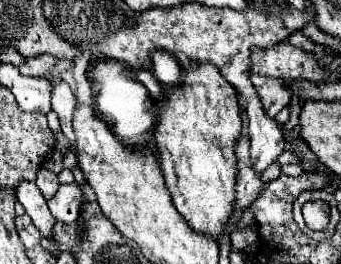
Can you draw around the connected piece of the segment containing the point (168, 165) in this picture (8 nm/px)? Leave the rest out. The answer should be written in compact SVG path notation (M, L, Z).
M198 65L194 71L186 71L182 85L178 89L166 91L166 101L160 107L158 115L158 133L154 129L156 147L160 151L160 167L166 179L166 187L172 193L174 207L186 219L188 227L196 233L202 233L214 241L220 241L224 229L234 213L236 201L236 177L238 177L238 159L234 147L242 135L242 117L236 89L220 75L214 65Z

